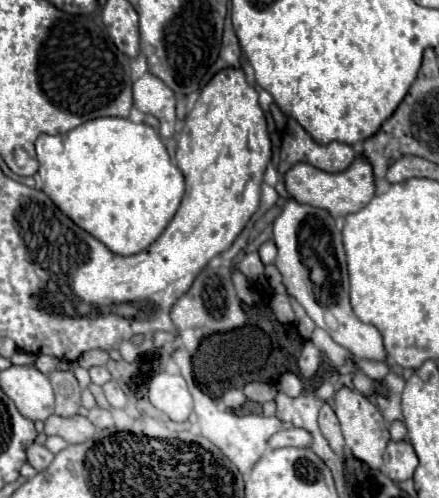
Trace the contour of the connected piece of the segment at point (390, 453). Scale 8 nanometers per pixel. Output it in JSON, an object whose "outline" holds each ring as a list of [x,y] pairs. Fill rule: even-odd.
{"outline":[[[389,440],[385,460],[383,460],[383,470],[387,472],[387,476],[391,476],[391,480],[401,482],[401,480],[411,478],[417,464],[419,460],[409,440],[399,440],[399,442]]]}

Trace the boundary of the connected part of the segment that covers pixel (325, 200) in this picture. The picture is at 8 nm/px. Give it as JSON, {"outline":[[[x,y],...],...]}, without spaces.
{"outline":[[[359,156],[345,172],[339,174],[329,174],[319,168],[313,168],[311,164],[299,162],[283,176],[283,182],[289,196],[293,196],[299,204],[311,204],[315,208],[323,208],[331,212],[331,216],[335,218],[347,216],[351,212],[359,212],[359,208],[363,208],[375,196],[371,164],[363,156]]]}

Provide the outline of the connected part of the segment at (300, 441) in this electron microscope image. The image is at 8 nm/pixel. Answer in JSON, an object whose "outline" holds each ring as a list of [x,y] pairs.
{"outline":[[[289,428],[279,430],[269,440],[271,448],[283,448],[283,446],[297,446],[297,448],[309,448],[311,446],[311,434],[303,428]]]}

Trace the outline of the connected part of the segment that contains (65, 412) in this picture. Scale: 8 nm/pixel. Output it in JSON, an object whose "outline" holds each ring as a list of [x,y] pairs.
{"outline":[[[55,370],[49,376],[55,390],[55,414],[57,416],[75,416],[81,406],[81,388],[73,370]]]}

